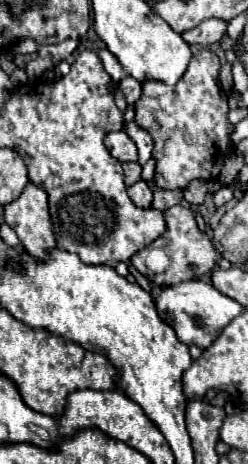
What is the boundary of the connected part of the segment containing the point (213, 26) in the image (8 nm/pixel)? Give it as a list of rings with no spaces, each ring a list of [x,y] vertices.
[[[206,19],[204,23],[200,23],[196,29],[190,29],[184,33],[184,41],[194,45],[202,45],[202,47],[210,47],[218,41],[222,41],[222,37],[226,37],[228,31],[228,23],[222,19]]]

